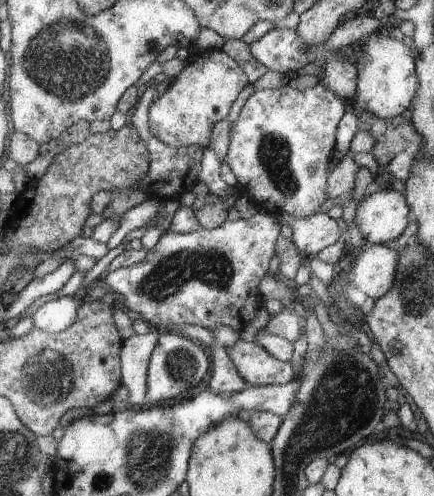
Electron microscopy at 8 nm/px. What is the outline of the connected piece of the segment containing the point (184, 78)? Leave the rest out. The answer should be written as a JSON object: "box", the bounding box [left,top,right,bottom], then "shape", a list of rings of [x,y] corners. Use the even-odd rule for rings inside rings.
{"box":[149,50,249,148],"shape":[[[222,50],[199,51],[185,59],[185,65],[172,85],[152,105],[149,129],[155,137],[174,148],[211,145],[214,127],[230,115],[238,95],[249,85],[244,69]]]}

